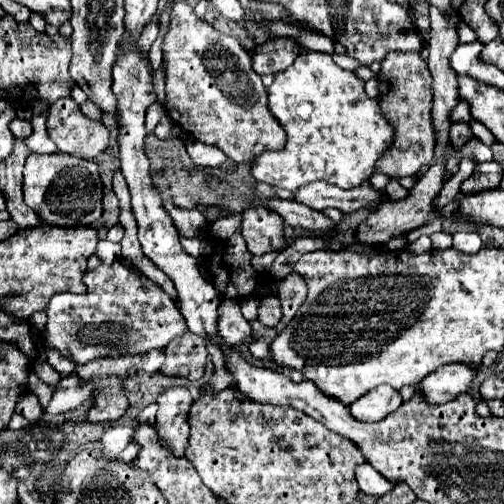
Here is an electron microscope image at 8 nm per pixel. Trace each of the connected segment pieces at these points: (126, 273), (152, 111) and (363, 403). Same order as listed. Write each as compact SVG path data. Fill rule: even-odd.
M113 261L111 265L101 263L97 269L85 271L83 283L87 285L85 293L57 293L51 297L45 325L47 345L71 357L75 363L85 365L103 357L143 355L151 349L165 349L171 339L187 333L187 323L171 295L167 295L157 283L143 277L139 271L131 269L125 261Z
M153 103L153 107L149 107L147 111L147 119L145 119L145 125L147 125L147 131L153 133L153 129L157 127L157 123L161 121L161 117L165 117L165 109L161 103Z
M389 385L375 387L373 391L365 393L361 399L349 405L351 415L363 423L375 423L381 421L385 415L395 411L403 403L401 395L397 389Z

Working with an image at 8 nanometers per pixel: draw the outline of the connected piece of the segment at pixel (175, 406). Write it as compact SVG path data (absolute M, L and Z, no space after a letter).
M167 387L159 393L157 427L163 445L175 455L183 455L189 437L187 415L191 409L191 393L187 387Z

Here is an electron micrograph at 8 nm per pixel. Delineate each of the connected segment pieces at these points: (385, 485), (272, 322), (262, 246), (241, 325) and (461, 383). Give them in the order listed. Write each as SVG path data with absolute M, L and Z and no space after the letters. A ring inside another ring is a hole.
M363 463L361 467L357 467L355 471L357 483L361 487L363 493L367 495L375 495L375 497L383 497L385 493L389 493L393 489L393 481L387 479L385 475L381 475L375 467L371 467L369 463Z
M265 297L259 305L259 321L265 325L265 327L273 327L277 329L279 323L281 323L281 303L277 297Z
M249 205L243 209L241 233L247 243L247 249L253 255L263 255L269 249L285 249L283 241L283 219L275 211L263 205Z
M221 303L219 333L225 339L225 343L231 347L235 347L251 337L251 325L241 315L239 303Z
M451 363L429 373L419 385L425 393L425 399L433 405L439 405L455 399L459 393L465 393L471 387L473 377L473 367L465 363Z

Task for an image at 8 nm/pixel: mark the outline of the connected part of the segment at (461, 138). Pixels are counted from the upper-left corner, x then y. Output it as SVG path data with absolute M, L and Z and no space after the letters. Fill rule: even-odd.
M459 121L459 123L455 123L455 125L451 127L449 135L451 135L451 139L453 139L453 145L455 145L455 147L461 147L461 145L469 143L469 141L473 139L471 123L469 123L469 121Z

